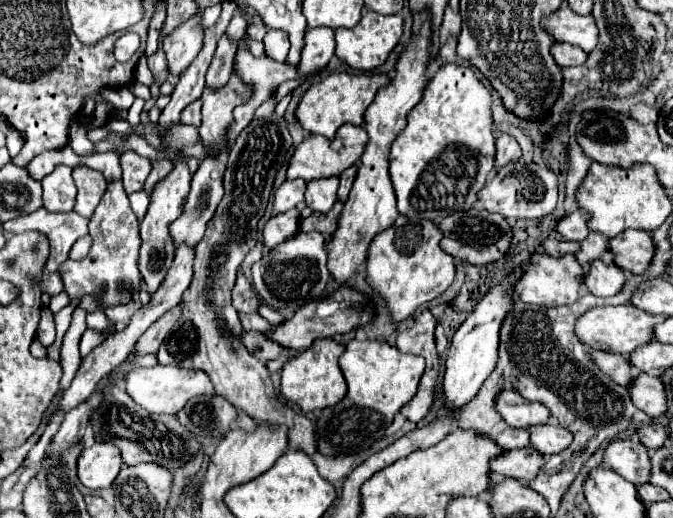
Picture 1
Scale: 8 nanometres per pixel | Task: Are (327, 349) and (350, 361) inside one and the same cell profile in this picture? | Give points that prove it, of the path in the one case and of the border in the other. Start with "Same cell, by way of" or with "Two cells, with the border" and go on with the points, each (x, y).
Two cells, with the border (316, 415), (323, 409), (334, 407), (347, 394), (348, 387), (338, 364), (338, 360), (345, 352), (345, 346)

